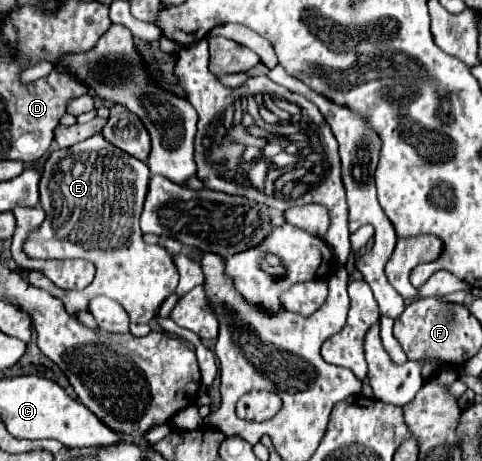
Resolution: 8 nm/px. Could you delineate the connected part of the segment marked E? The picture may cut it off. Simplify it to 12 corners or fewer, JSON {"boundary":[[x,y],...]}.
{"boundary":[[93,135],[49,155],[25,253],[95,279],[29,283],[69,313],[97,295],[149,323],[177,287],[139,215],[149,167]]}

